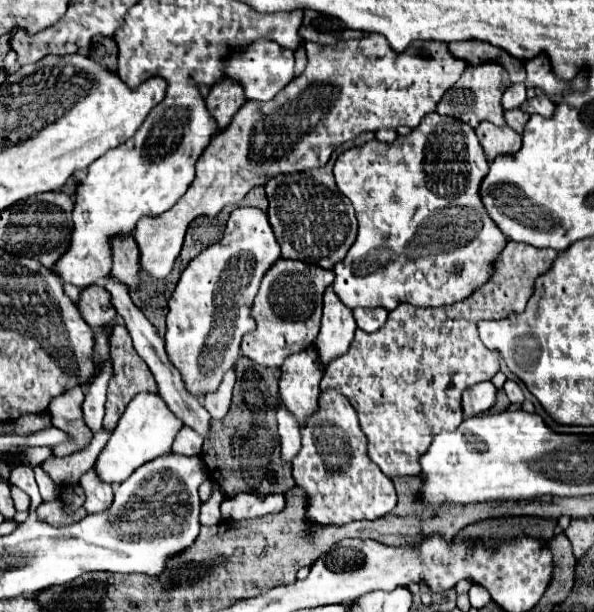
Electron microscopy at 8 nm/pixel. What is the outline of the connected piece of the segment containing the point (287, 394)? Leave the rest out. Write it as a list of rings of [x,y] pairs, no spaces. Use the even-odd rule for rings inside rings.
[[[310,345],[308,349],[294,353],[280,369],[280,397],[288,411],[298,419],[298,423],[304,423],[310,415],[316,413],[320,395],[318,385],[324,371],[316,361],[316,349]]]

